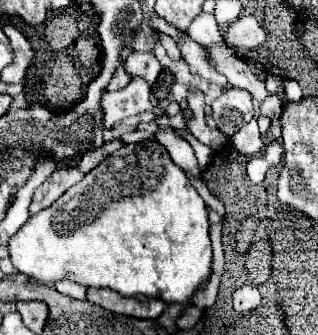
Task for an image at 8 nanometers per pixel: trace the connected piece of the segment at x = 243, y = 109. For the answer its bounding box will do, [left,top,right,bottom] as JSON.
[213,88,253,132]

